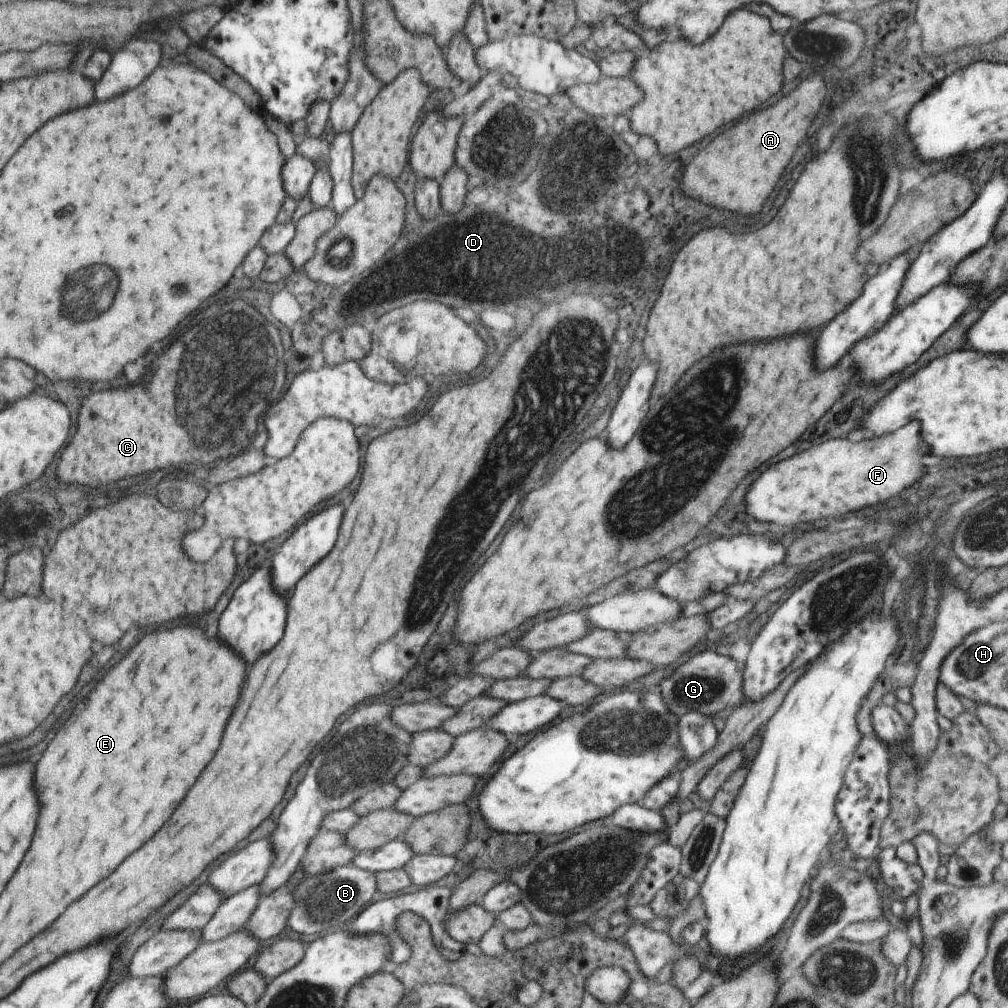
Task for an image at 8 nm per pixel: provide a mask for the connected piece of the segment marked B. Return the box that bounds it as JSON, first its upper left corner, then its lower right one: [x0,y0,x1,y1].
[289,863,377,934]

